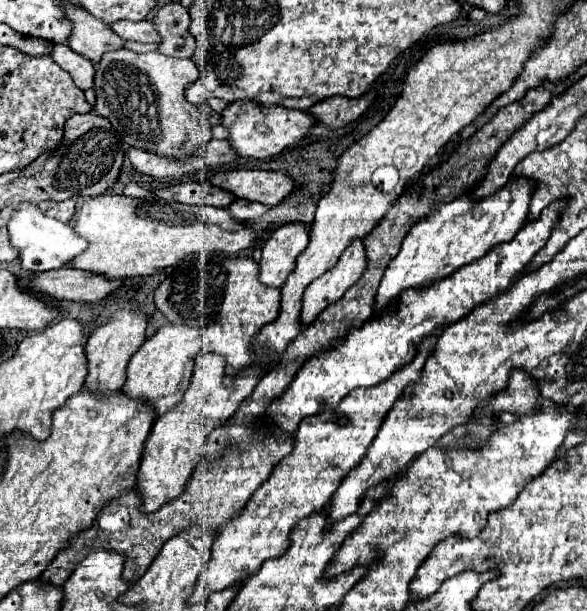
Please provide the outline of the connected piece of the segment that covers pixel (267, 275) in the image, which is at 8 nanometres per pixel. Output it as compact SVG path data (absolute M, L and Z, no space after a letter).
M286 224L286 226L276 228L262 248L262 256L258 262L258 266L260 266L258 280L264 286L282 288L284 280L292 274L292 268L296 268L296 256L300 256L300 252L304 252L306 246L308 246L308 230L302 224Z

